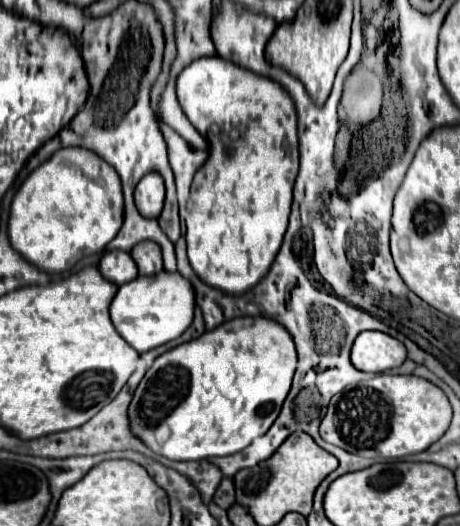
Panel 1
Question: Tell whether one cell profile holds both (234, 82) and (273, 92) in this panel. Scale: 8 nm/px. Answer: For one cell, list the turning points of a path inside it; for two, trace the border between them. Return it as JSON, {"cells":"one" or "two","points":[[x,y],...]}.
{"cells":"one","points":[[254,83]]}

